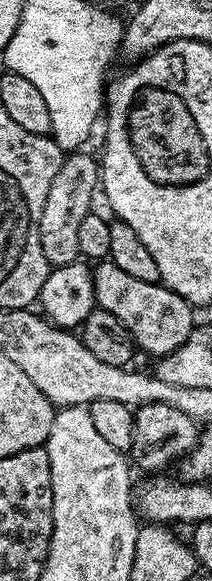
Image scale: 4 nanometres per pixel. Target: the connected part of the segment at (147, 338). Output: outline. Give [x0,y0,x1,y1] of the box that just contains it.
[92,262,194,358]

